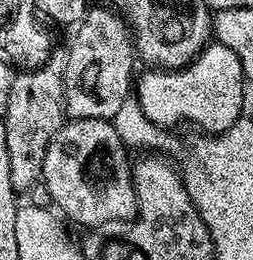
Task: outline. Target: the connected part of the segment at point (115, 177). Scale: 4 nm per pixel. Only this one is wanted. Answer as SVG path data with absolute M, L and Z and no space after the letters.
M70 120L63 123L44 154L41 183L48 186L48 194L54 199L53 207L67 221L75 220L86 228L102 228L117 220L130 222L138 215L131 160L126 143L111 121Z

